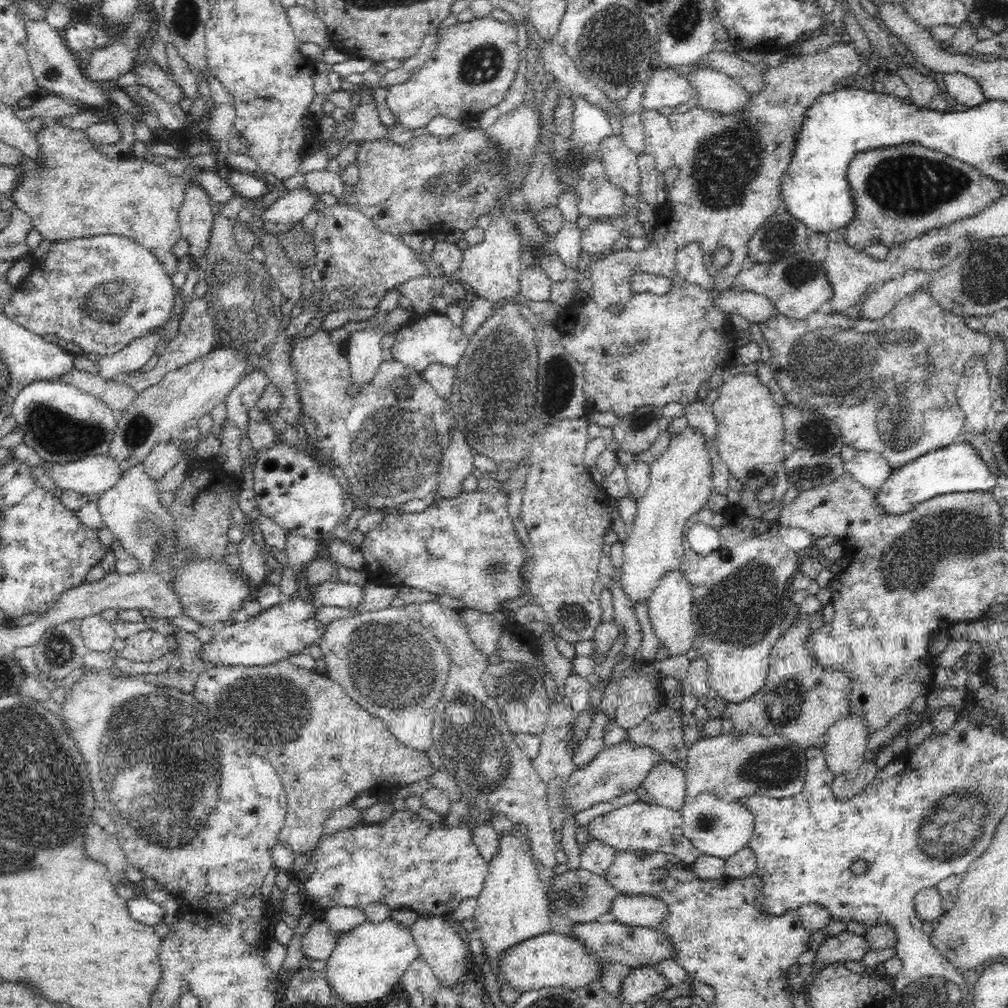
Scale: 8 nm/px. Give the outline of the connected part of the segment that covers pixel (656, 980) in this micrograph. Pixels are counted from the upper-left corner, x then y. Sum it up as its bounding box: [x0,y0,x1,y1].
[621,965,670,1005]

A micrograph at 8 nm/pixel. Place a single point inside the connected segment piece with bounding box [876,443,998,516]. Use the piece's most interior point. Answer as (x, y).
(956, 468)

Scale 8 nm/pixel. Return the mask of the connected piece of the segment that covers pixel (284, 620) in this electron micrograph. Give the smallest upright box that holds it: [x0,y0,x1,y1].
[199,597,325,667]

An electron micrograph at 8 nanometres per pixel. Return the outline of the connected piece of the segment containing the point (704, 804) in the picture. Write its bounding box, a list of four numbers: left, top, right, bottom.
[681,792,754,860]

